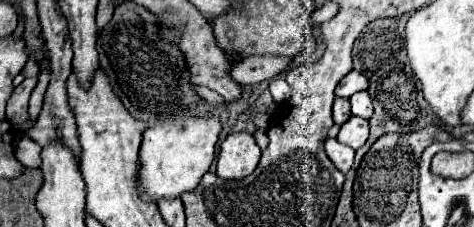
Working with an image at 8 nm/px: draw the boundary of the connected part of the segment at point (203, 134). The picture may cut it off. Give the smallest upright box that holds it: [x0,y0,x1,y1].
[139,116,221,202]

